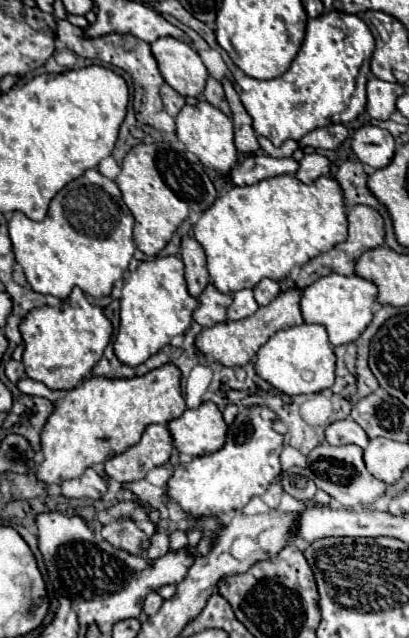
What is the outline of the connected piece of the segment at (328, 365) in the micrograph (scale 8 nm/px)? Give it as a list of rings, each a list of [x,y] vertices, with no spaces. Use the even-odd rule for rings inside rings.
[[[296,325],[290,329],[282,329],[274,333],[258,351],[256,371],[262,379],[274,385],[278,391],[286,395],[302,395],[302,393],[320,393],[334,385],[334,369],[336,355],[326,337],[324,325]]]

